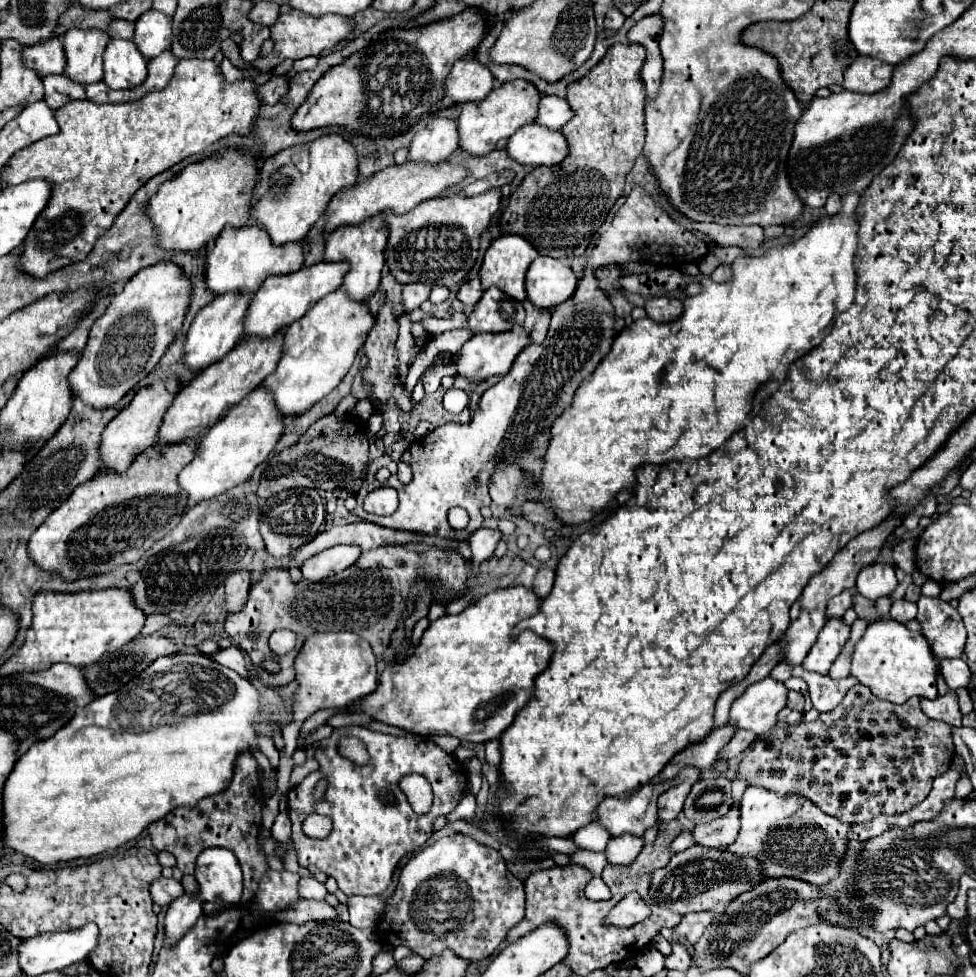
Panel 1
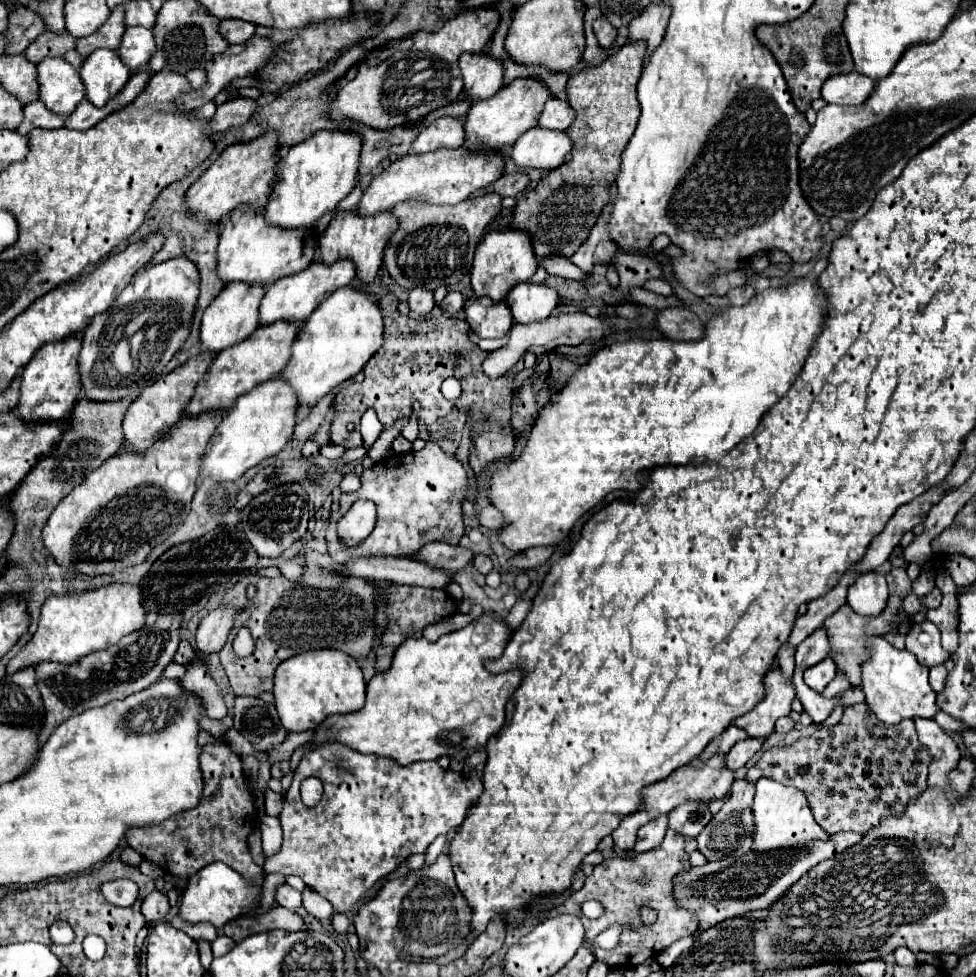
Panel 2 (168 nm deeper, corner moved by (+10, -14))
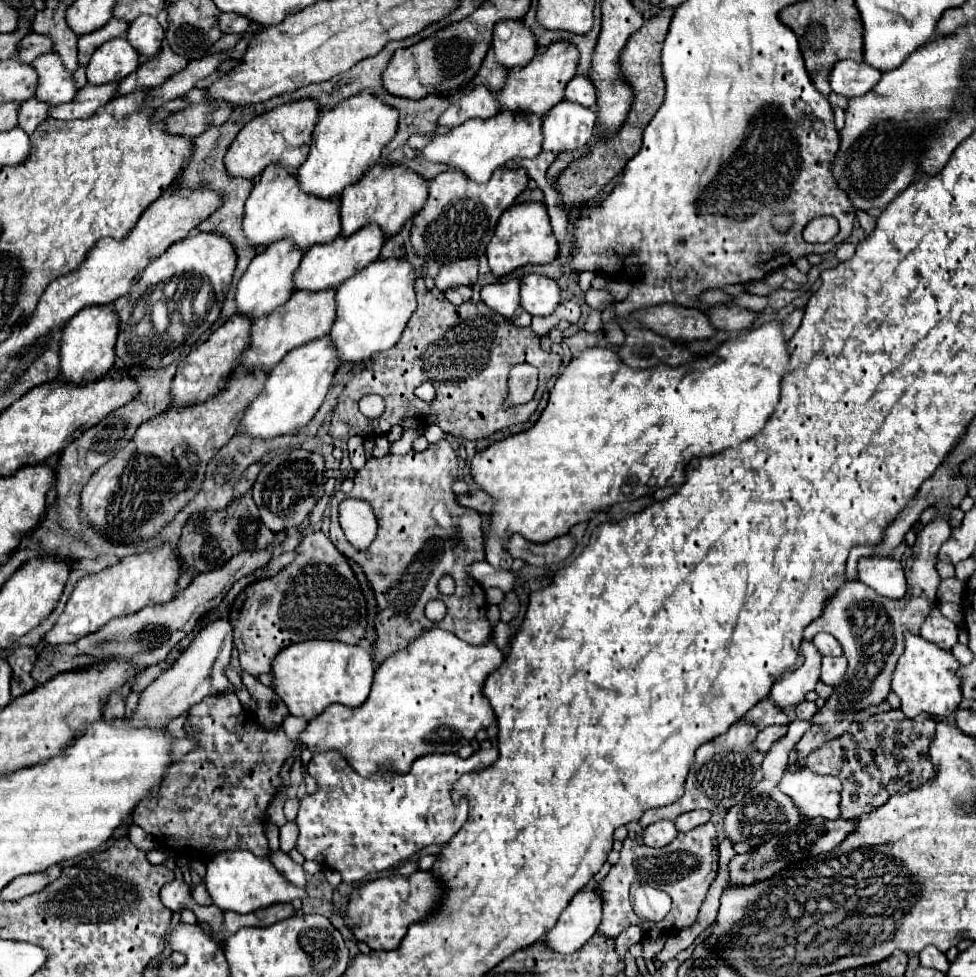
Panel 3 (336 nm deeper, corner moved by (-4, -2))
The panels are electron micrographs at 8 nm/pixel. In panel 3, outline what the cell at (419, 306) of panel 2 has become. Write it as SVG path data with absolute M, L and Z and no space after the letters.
M458 259L452 263L446 263L438 277L436 277L436 287L440 291L446 291L452 285L474 285L478 279L478 259Z

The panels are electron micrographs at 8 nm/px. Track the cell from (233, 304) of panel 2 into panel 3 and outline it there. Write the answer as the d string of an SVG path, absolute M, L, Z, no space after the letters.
M280 239L278 243L272 243L270 247L266 247L264 251L260 251L252 263L248 265L246 273L242 275L238 289L236 289L236 305L238 311L236 313L244 313L250 315L254 319L268 315L272 309L284 305L294 289L294 271L298 269L300 261L304 257L304 251L298 249L294 243L290 243L290 239Z

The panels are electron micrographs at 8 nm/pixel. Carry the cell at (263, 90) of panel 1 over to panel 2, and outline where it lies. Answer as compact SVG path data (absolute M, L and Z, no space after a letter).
M238 97L228 103L218 105L216 115L212 117L212 129L210 131L226 131L236 125L244 125L250 121L250 117L260 109L260 103L256 99Z

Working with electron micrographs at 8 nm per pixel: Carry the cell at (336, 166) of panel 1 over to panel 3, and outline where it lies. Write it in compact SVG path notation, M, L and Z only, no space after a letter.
M364 89L332 109L324 109L314 127L310 155L298 169L302 191L332 197L340 195L344 187L356 183L380 157L382 149L392 141L398 129L398 111L380 101L372 89Z

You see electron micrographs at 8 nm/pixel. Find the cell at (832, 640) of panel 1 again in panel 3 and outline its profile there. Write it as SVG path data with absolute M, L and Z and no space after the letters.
M824 657L822 659L822 675L820 681L826 685L838 685L838 679L842 679L842 673L846 673L846 657Z

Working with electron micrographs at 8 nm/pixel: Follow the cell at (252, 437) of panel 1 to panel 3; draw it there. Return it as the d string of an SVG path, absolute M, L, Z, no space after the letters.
M326 335L322 339L314 339L312 343L304 343L302 347L292 349L290 355L286 355L268 373L264 391L252 401L242 417L242 431L258 439L272 439L276 435L284 435L304 427L314 417L340 365L336 347L330 341L332 339Z

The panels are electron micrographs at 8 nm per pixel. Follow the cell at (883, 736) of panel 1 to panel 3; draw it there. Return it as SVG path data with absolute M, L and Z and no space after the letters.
M900 709L890 711L890 713L880 713L880 715L872 715L868 717L868 721L864 723L852 723L850 731L846 735L842 735L842 739L834 739L834 743L828 743L826 747L818 749L816 753L812 753L806 759L806 767L810 771L820 771L820 773L828 773L834 775L842 781L842 817L844 819L858 819L860 815L872 813L878 807L882 807L892 795L902 795L908 791L918 789L920 785L924 785L928 779L934 777L934 765L930 761L930 753L928 747L934 739L934 731L936 731L936 723L932 717L928 715L918 715L916 719L908 719L906 715L902 715Z

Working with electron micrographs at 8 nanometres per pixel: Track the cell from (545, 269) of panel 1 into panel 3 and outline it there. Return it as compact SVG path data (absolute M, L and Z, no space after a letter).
M530 273L520 281L520 305L532 317L552 315L560 303L560 287L554 279Z

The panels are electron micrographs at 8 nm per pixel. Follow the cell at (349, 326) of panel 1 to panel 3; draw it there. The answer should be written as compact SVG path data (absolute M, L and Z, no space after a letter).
M376 259L336 289L336 321L332 325L332 341L342 363L358 363L370 359L376 351L394 347L416 311L416 269L406 259Z

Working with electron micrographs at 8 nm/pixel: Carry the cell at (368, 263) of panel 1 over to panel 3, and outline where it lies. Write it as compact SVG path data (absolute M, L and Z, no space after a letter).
M376 163L370 167L370 171L366 171L366 175L362 175L362 179L358 179L358 183L342 191L342 235L348 237L368 223L378 223L386 237L392 237L410 217L420 211L420 207L426 203L426 195L428 181L422 179L416 171L400 163Z

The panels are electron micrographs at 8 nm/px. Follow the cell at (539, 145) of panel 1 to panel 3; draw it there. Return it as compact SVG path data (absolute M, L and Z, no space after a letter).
M560 101L544 117L544 149L574 151L582 149L594 135L596 113L574 101Z

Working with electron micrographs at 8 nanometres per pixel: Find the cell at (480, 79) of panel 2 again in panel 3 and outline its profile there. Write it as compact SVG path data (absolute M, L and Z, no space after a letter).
M500 21L494 27L492 47L506 69L524 67L538 53L536 37L524 21Z

